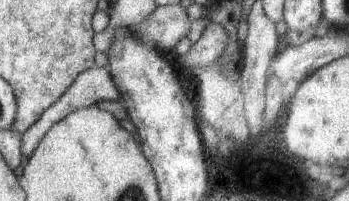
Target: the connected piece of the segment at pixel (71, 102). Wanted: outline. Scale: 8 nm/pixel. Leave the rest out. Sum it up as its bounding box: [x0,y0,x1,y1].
[21,64,120,158]

